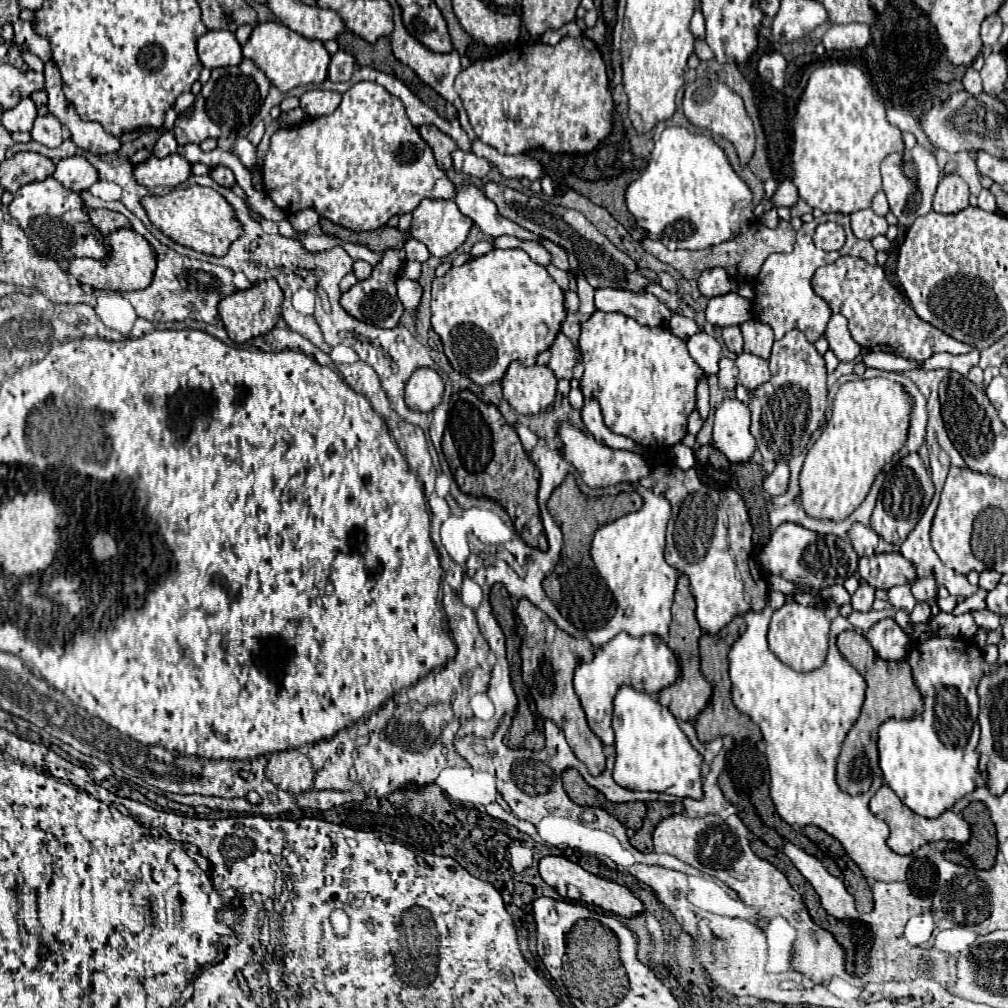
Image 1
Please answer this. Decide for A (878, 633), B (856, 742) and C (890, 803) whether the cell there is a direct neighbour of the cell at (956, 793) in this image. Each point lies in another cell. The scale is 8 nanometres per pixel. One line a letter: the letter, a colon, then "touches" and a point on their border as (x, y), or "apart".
A: touches (909, 650)
B: touches (900, 718)
C: touches (910, 808)

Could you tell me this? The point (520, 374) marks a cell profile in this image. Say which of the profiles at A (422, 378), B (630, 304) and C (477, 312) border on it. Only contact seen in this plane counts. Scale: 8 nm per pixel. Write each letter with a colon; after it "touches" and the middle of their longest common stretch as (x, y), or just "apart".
A: apart
B: apart
C: touches (521, 364)

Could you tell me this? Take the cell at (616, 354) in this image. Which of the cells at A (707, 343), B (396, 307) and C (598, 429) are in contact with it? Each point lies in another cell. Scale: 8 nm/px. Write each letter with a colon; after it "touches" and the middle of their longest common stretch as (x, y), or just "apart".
A: touches (694, 360)
B: apart
C: touches (613, 431)

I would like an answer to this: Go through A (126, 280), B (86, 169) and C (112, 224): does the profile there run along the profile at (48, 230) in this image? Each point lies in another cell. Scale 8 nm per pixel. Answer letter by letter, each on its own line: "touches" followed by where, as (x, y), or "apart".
A: touches (93, 257)
B: touches (64, 186)
C: touches (93, 223)

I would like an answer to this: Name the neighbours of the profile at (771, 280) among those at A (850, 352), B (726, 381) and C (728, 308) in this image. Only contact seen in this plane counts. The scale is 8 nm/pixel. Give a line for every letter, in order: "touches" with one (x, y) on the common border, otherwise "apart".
A: touches (826, 324)
B: apart
C: touches (752, 309)

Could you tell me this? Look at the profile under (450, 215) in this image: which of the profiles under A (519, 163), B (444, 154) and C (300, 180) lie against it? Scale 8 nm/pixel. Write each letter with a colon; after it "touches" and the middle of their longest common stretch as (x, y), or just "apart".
A: apart
B: apart
C: touches (431, 198)

